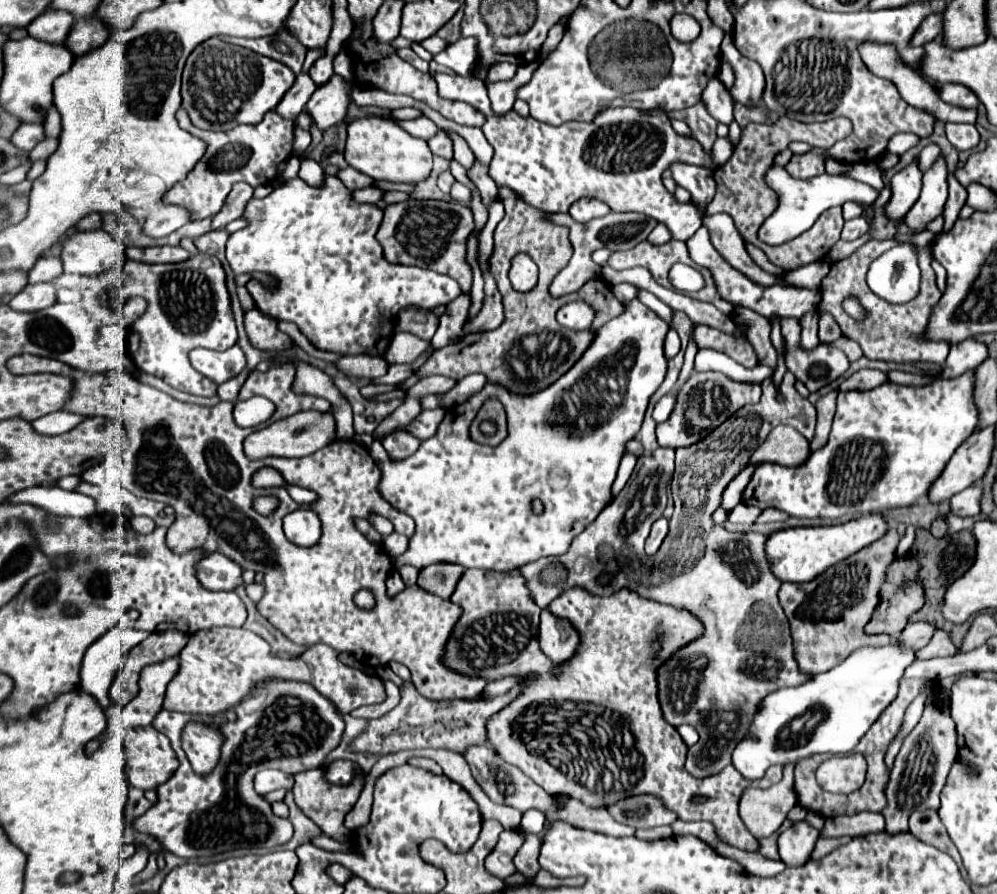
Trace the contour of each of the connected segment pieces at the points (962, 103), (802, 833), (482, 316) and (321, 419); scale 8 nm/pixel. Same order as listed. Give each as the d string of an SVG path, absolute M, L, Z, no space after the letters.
M956 83L942 85L942 101L956 107L964 107L964 109L976 109L980 103L978 97L968 87L956 85Z
M806 821L794 823L778 837L780 859L792 867L804 865L812 855L816 839L818 839L818 829L810 827Z
M490 273L484 277L484 301L482 309L476 317L464 323L464 333L478 333L478 331L490 331L502 323L502 297L498 295L496 283Z
M300 411L292 417L280 419L276 423L270 423L264 429L254 431L244 441L244 453L248 459L264 459L264 457L302 457L310 455L328 443L332 443L334 437L334 417L332 413L322 411Z

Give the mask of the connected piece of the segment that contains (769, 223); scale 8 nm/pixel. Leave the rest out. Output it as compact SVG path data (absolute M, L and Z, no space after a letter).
M772 165L766 175L764 175L766 185L778 195L778 207L776 211L762 223L758 237L760 241L768 243L768 245L780 245L786 243L798 235L802 235L806 229L810 229L816 219L830 207L834 205L844 205L846 201L860 201L860 203L868 203L872 205L874 199L878 197L878 191L872 189L870 185L864 185L860 181L854 181L850 177L836 177L836 175L818 175L814 179L794 179L786 173L784 167Z

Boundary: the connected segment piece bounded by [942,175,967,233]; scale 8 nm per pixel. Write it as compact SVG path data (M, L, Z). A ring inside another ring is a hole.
M949 175L947 181L948 199L942 214L944 218L942 233L944 233L944 231L950 231L958 219L961 208L966 204L967 200L966 188L960 185L954 175Z

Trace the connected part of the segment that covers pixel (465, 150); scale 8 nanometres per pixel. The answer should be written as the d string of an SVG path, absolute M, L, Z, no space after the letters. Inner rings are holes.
M452 133L454 137L452 137L452 141L454 141L454 159L464 167L464 169L470 169L472 165L474 165L474 153L470 151L470 147L466 145L466 141L460 137L460 135L456 135L456 133Z

